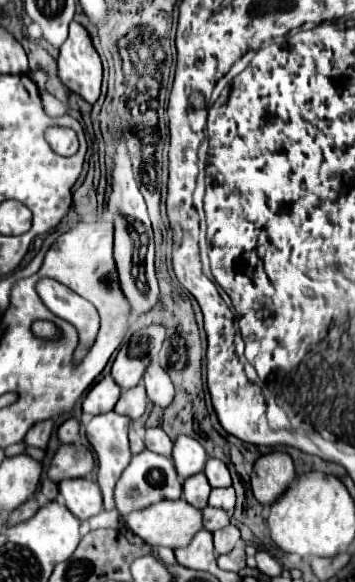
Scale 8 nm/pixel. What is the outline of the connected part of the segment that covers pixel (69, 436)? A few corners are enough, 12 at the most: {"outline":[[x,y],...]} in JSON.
{"outline":[[68,418],[58,428],[62,444],[80,442],[80,420]]}

